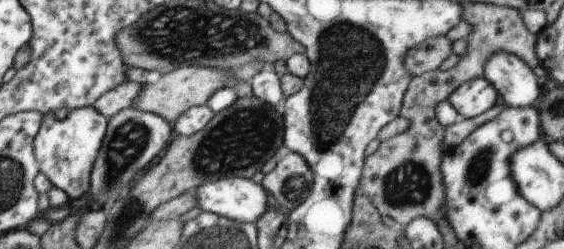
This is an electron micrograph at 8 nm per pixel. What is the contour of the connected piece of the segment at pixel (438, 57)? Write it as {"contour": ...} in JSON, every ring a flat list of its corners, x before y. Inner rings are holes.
{"contour":[[446,34,424,40,405,55,404,67,414,76,436,71,452,54,453,43]]}

